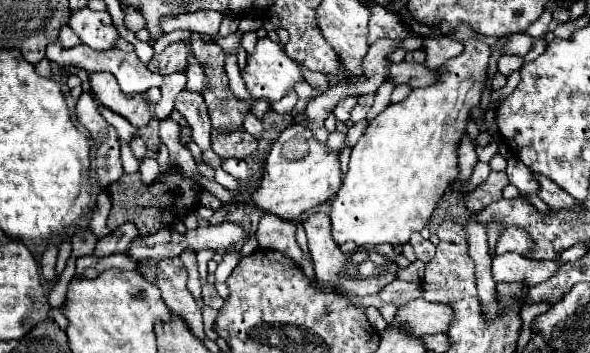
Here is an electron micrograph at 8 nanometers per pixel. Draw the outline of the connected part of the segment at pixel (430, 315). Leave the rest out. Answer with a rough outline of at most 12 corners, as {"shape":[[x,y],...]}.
{"shape":[[416,298],[398,306],[390,326],[412,336],[446,332],[452,312]]}

